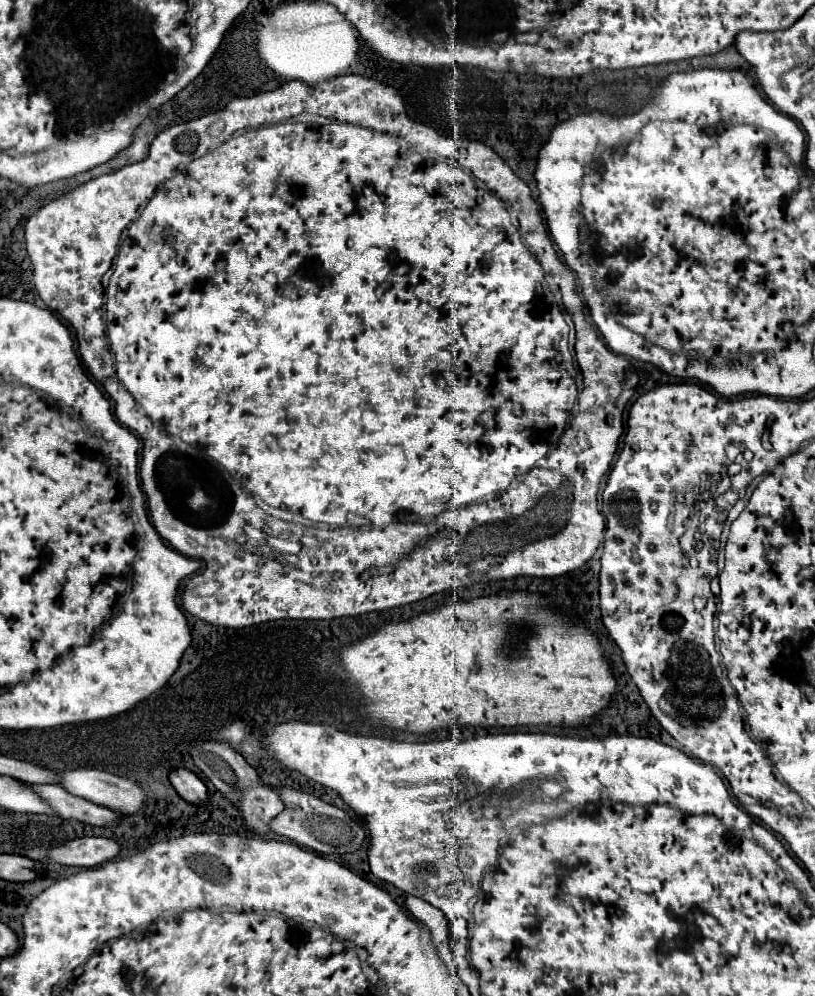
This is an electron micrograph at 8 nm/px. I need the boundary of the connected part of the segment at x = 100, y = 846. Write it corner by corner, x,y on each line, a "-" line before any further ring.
81,837
53,849
51,859
71,867
95,867
115,859
121,849
117,841
107,837

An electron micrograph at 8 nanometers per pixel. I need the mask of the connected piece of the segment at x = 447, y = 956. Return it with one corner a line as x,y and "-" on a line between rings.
407,897
405,909
407,909
407,913
415,921
421,921
423,925
429,927
431,939
433,939
433,943
437,947
439,957
443,959
443,963
447,965
447,969
453,971
455,969
455,963
453,963
451,949
449,949
449,929
447,929
445,915
439,909
435,909
433,905
423,903
423,899
417,899
417,897

